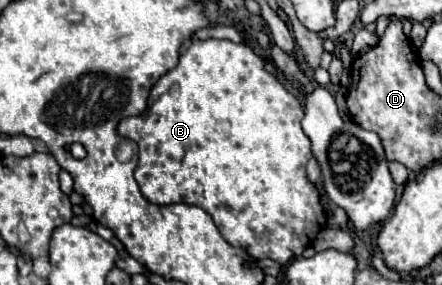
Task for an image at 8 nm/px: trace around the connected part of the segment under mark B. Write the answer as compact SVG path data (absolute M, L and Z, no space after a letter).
M206 39L194 41L180 55L180 63L152 87L148 109L138 117L122 119L118 131L138 143L140 165L136 167L136 181L148 201L158 205L180 201L196 205L210 213L230 245L244 247L252 257L270 257L286 265L298 259L318 231L326 227L320 191L306 175L312 147L300 127L302 115L302 101L266 71L262 57L250 45Z

